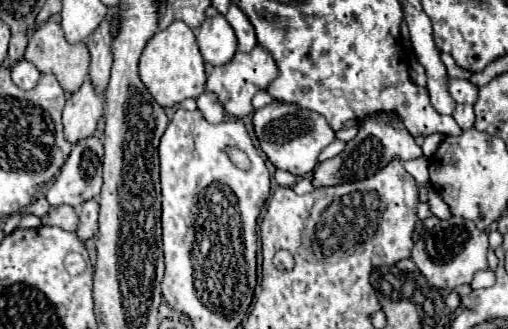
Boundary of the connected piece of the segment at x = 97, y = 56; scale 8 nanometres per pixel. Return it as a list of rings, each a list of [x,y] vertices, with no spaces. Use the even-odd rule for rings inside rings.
[[[107,16],[101,26],[85,40],[89,54],[91,54],[91,66],[89,66],[89,78],[91,84],[95,84],[95,92],[103,94],[109,82],[109,70],[111,70],[111,40],[113,36],[109,34],[111,26],[111,16]]]

